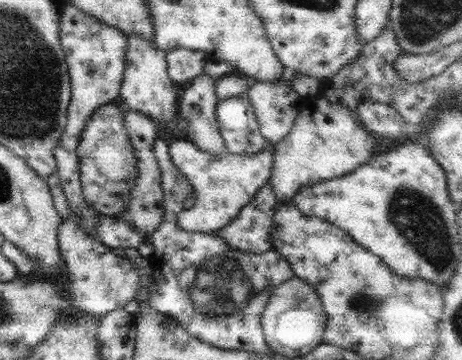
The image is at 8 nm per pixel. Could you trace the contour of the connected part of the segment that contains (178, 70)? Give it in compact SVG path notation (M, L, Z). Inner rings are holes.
M181 48L166 52L166 60L169 77L180 84L203 74L210 59L205 52Z

